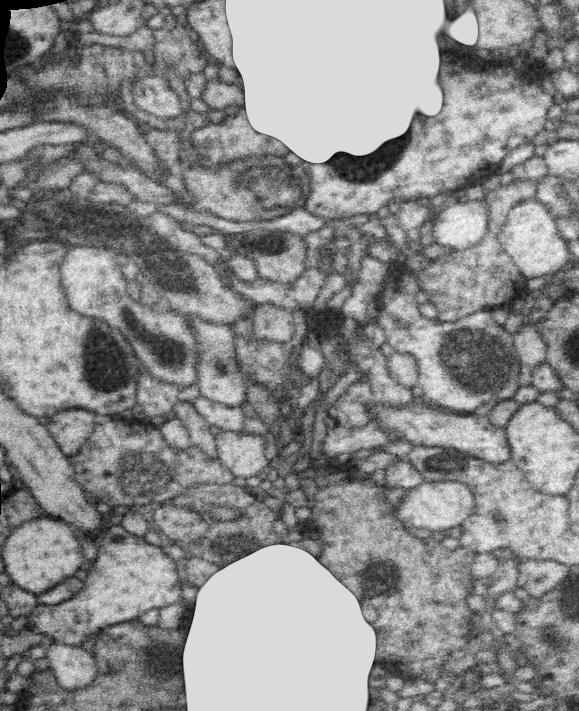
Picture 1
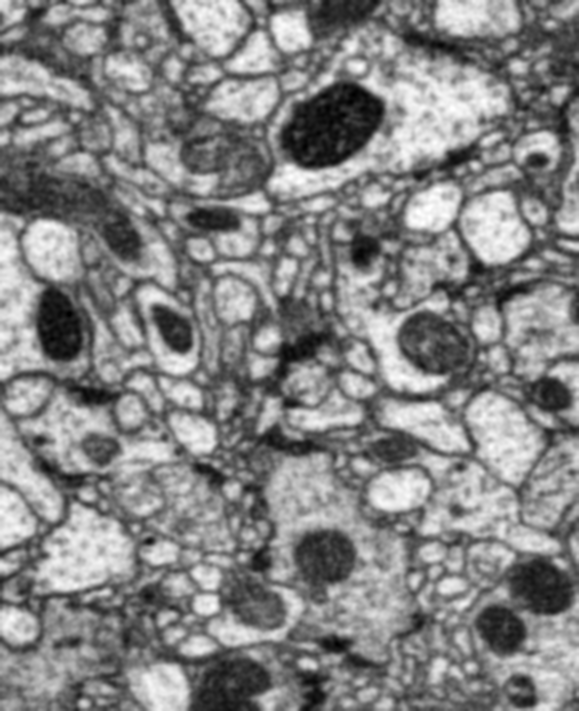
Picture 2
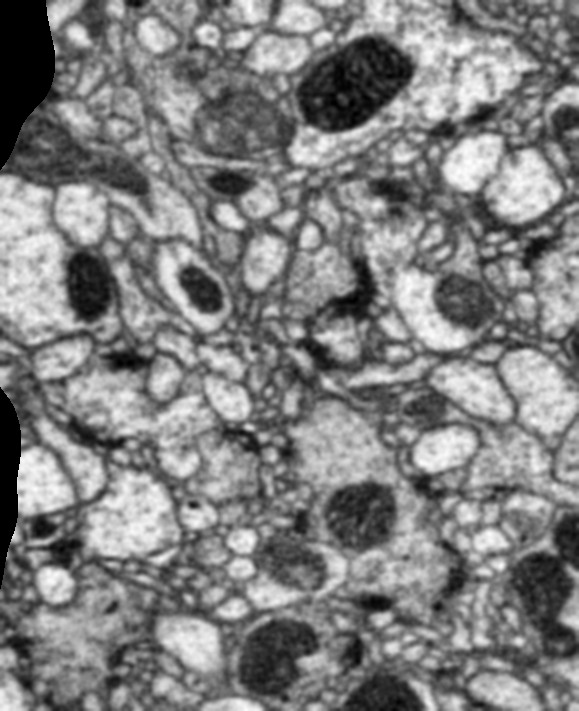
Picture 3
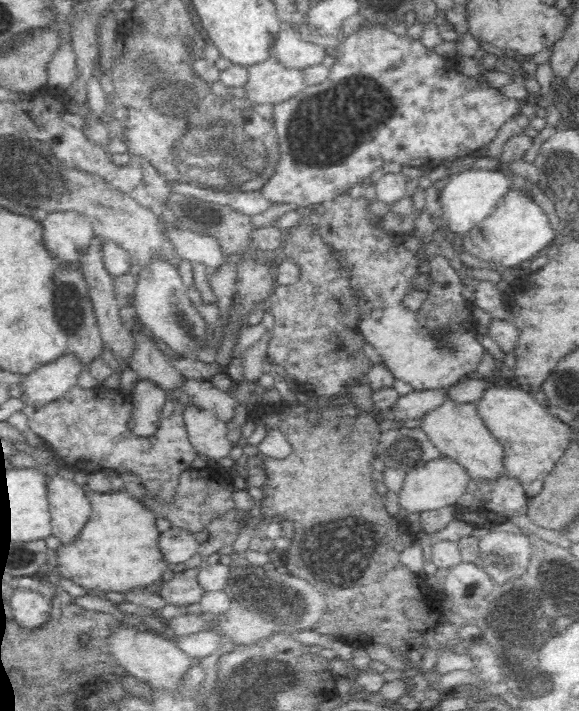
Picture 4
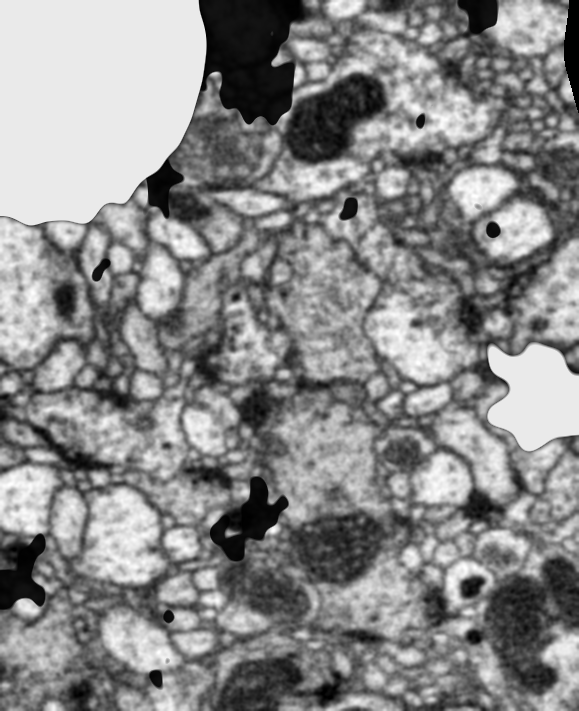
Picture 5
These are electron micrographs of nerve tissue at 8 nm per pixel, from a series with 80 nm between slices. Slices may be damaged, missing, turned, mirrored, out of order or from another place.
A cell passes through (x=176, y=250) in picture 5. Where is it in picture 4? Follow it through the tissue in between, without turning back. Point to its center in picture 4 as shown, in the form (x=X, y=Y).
(x=192, y=247)

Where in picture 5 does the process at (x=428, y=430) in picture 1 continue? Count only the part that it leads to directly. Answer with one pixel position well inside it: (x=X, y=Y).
(x=456, y=428)

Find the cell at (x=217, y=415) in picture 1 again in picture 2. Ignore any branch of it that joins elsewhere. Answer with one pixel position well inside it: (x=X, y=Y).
(x=186, y=394)

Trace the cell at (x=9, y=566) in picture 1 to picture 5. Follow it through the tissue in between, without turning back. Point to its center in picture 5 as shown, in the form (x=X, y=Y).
(x=19, y=501)

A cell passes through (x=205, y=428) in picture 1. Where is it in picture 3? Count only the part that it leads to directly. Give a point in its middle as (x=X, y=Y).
(x=182, y=347)

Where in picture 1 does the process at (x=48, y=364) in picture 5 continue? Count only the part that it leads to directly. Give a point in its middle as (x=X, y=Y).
(x=72, y=428)

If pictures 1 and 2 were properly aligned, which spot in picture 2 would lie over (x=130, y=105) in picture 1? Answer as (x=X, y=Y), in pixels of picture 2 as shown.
(x=99, y=80)

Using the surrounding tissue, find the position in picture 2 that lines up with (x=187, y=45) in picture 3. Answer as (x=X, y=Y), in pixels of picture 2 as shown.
(x=160, y=79)

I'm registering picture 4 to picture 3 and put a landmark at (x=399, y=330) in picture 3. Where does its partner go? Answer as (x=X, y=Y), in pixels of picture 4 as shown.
(x=383, y=370)

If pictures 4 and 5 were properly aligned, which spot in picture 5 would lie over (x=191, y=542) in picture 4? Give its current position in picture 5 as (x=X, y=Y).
(x=191, y=542)

